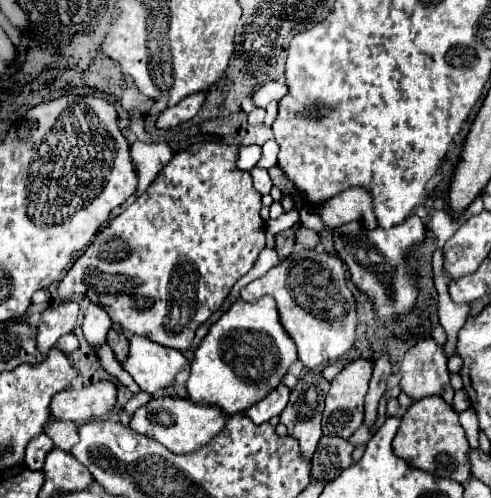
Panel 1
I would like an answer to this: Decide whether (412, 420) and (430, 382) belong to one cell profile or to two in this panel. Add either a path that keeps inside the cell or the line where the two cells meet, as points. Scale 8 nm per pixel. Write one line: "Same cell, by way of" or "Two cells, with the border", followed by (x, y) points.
Two cells, with the border (415, 401), (421, 400), (425, 397), (439, 396), (440, 398), (443, 398), (448, 404), (452, 405)

